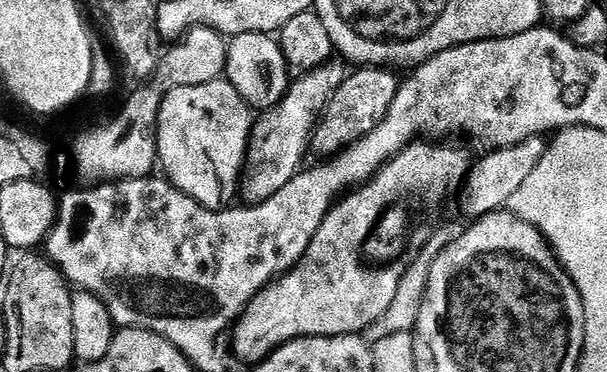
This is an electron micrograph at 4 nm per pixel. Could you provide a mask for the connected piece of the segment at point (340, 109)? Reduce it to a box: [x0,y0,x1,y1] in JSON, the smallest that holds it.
[310,67,398,159]

